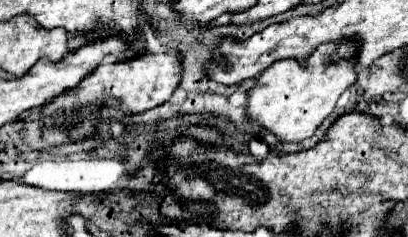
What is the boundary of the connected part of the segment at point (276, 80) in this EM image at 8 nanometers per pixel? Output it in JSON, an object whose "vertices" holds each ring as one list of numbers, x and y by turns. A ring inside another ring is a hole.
{"vertices":[[343,40,343,42,329,42,323,44,315,50,315,54,311,54,309,62,295,62,295,60,279,60,275,64,271,64,257,80,257,84,249,90,249,118,257,120,259,124,263,124,269,132,273,132,281,142,299,142,305,138,311,138,313,132,321,126,321,122,333,112,339,96,357,80,357,42,355,40]]}

